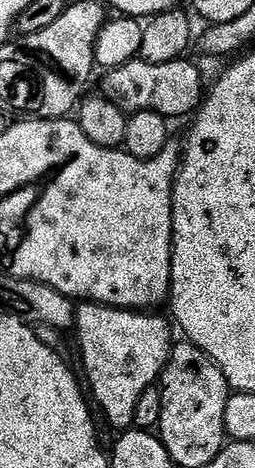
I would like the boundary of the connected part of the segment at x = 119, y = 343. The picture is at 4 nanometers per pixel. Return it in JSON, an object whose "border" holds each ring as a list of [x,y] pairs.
{"border":[[[90,302],[80,303],[75,310],[73,332],[79,335],[79,352],[91,383],[90,395],[93,400],[95,395],[104,418],[118,430],[127,430],[134,425],[133,410],[137,410],[141,394],[156,387],[171,357],[172,325],[166,315],[155,315],[159,314],[130,308],[106,308],[104,304]]]}

